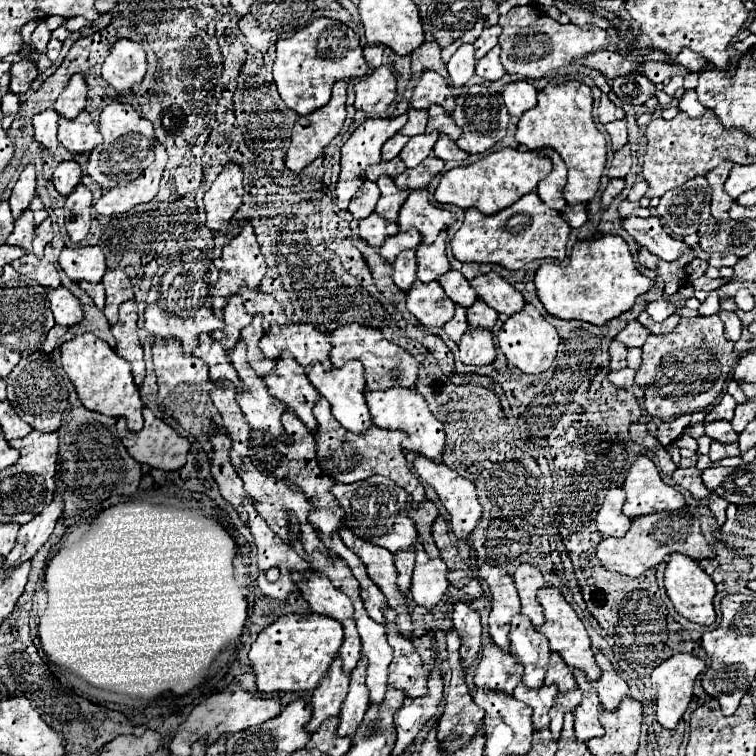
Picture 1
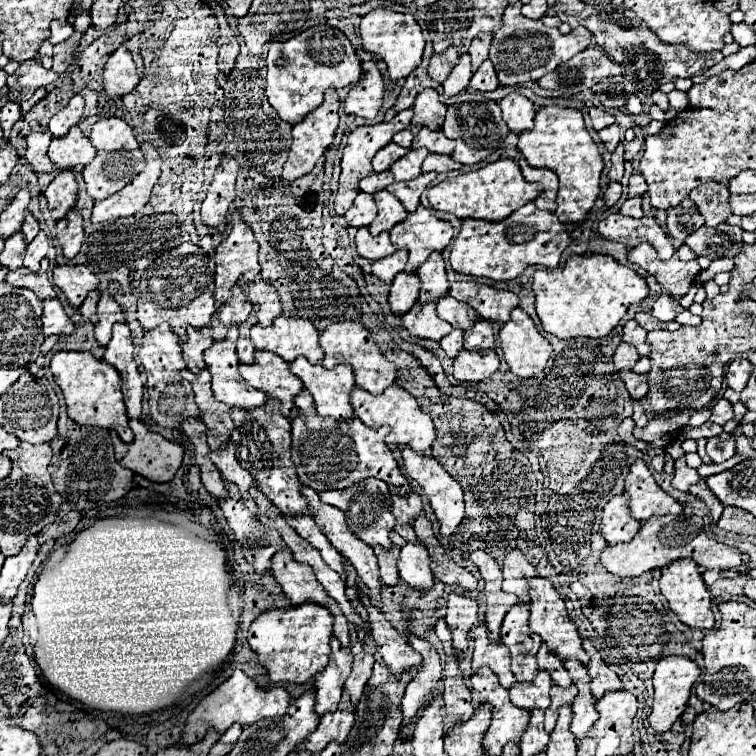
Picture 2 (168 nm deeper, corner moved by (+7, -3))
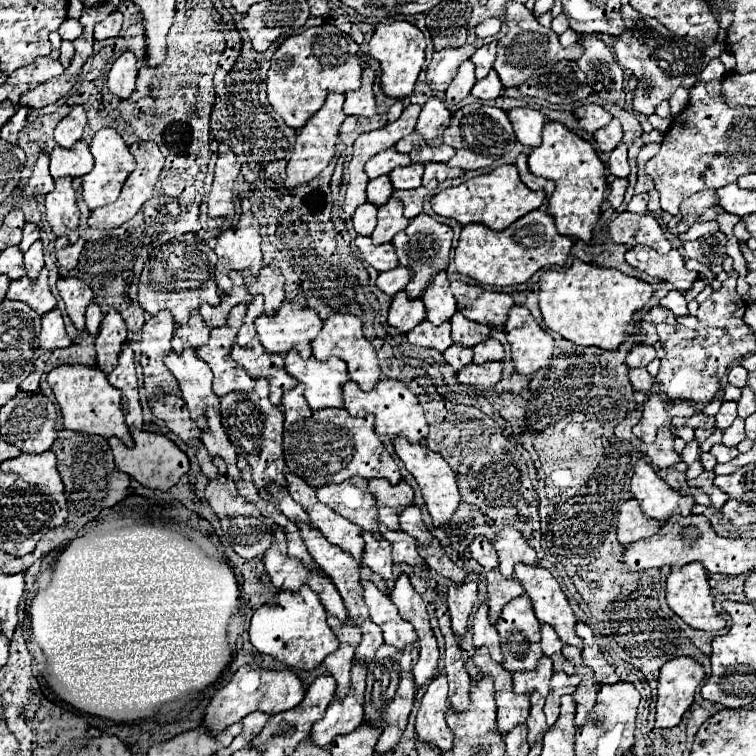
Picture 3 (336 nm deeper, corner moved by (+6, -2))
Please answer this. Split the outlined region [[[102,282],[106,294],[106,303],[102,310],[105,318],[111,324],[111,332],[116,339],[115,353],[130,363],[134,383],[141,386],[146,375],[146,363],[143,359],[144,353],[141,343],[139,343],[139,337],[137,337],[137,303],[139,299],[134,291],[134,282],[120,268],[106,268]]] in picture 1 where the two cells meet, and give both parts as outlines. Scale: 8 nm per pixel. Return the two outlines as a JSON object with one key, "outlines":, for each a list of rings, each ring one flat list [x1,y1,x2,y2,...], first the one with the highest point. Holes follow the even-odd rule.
{"outlines":[[[106,268,102,282,106,294,106,303,102,310,107,321,113,326,114,323,118,323,118,308,121,303,136,297,134,282,120,268]],[[137,297,124,301,118,308,118,323,111,326,116,339,115,353,130,363,134,383,141,386,146,375,143,349,137,337]]]}

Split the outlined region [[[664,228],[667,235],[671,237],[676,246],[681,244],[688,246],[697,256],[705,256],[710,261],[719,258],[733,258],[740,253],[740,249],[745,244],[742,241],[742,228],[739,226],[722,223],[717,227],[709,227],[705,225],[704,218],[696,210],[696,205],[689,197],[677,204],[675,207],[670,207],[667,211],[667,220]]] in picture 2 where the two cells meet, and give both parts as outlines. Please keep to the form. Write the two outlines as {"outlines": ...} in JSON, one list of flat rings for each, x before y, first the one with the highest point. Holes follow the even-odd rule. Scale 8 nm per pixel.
{"outlines":[[[687,197,680,204,670,207,667,211,664,228,674,244,680,246,687,236,699,230,699,227,703,225,705,225,704,218,696,210,694,202]],[[727,223,719,224,717,227,703,225,687,236,682,244,693,250,697,256,705,256,710,261,719,258,734,259,745,244,742,234,742,228]]]}

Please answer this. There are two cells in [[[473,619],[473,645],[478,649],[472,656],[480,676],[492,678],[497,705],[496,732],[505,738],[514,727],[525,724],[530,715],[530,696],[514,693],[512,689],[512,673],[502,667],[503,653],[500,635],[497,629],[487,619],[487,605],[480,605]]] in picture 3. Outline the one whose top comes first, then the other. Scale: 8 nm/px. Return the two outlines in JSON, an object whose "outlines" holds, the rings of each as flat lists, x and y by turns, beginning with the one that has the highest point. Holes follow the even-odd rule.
{"outlines":[[[480,605,473,619,473,645,479,650,486,648,491,658,503,664,503,653,500,643,500,635,497,629,487,619,487,605]],[[486,648,472,656,480,676,492,678,497,705,496,732,505,738,514,727,525,724,530,715,530,696,514,693,512,673,496,663]]]}

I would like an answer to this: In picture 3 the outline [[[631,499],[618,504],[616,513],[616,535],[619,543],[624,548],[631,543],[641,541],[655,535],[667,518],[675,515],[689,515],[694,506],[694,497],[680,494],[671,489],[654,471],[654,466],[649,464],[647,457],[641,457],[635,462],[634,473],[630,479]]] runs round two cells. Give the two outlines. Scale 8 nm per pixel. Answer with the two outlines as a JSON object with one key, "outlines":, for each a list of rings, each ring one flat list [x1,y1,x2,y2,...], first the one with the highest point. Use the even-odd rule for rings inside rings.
{"outlines":[[[641,457,635,462,630,491,632,498,639,503,644,517,666,522,669,517,692,513,694,497,671,489,657,475,647,457]],[[635,498,618,504,616,513,616,535,624,548,631,543,641,541,655,535,663,522,644,517,639,503]]]}

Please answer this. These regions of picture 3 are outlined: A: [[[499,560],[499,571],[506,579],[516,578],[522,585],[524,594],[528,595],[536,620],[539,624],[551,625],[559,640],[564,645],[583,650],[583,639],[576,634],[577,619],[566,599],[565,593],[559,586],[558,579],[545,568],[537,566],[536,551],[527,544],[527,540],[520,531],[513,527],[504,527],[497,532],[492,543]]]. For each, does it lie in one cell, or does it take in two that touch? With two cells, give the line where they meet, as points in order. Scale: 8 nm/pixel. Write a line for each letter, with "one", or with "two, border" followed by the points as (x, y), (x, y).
A: two, border (536, 566), (519, 562), (513, 568), (514, 577)

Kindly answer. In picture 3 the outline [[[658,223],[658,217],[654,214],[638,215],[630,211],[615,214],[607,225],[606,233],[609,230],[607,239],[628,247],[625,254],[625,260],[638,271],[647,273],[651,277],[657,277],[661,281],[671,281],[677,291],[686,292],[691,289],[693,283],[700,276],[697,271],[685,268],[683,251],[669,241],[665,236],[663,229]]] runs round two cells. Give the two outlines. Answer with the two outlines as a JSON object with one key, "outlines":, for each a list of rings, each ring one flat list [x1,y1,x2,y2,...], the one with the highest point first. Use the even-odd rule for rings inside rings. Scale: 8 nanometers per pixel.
{"outlines":[[[630,211,615,214,607,225,607,239,626,247,645,245,652,247,660,254,669,253,674,243,665,236,654,214,638,215]],[[636,245,628,247,625,260,638,271,657,277,661,281,671,281,677,291,686,292,700,276,697,271,685,268,683,251,673,246,669,253,660,254,652,247]]]}

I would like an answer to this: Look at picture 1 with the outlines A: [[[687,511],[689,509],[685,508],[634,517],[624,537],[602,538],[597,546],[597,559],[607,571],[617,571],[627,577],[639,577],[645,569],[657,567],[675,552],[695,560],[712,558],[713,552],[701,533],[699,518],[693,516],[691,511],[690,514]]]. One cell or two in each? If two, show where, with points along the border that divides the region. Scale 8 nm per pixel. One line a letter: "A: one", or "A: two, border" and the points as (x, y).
A: one

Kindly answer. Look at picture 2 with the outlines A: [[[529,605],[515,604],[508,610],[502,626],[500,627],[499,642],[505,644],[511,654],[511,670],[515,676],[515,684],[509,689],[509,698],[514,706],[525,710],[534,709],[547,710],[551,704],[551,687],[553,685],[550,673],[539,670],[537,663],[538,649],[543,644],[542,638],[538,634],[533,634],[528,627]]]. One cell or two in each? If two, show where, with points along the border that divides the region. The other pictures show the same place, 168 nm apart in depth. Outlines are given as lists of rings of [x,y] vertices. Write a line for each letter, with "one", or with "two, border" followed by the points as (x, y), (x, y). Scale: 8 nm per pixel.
A: two, border (539, 670), (532, 681), (515, 681)

